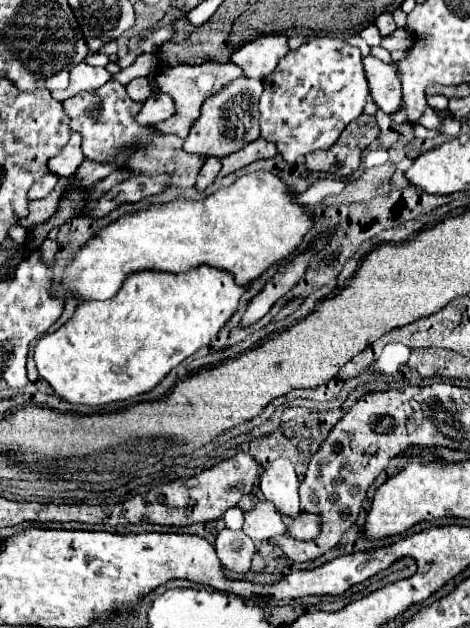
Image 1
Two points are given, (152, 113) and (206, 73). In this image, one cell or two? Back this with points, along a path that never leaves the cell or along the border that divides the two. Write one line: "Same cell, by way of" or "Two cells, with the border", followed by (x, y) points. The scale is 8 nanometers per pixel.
Two cells, with the border (153, 94), (163, 93), (169, 95), (174, 100), (175, 105), (173, 117), (153, 126)

